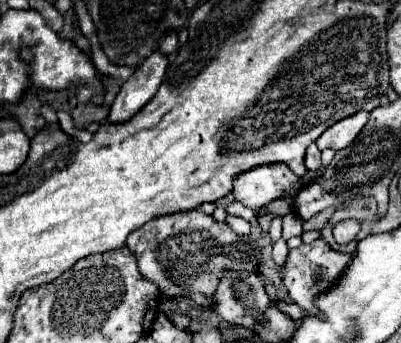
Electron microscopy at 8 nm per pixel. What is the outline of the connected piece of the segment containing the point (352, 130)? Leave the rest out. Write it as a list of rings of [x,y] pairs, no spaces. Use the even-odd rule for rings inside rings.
[[[360,111],[360,113],[354,113],[352,117],[346,117],[344,121],[338,121],[336,125],[332,125],[332,129],[326,129],[316,139],[316,145],[320,147],[320,151],[324,151],[326,147],[336,151],[348,147],[356,139],[356,135],[362,131],[362,127],[368,123],[368,117],[370,117],[368,111]]]

